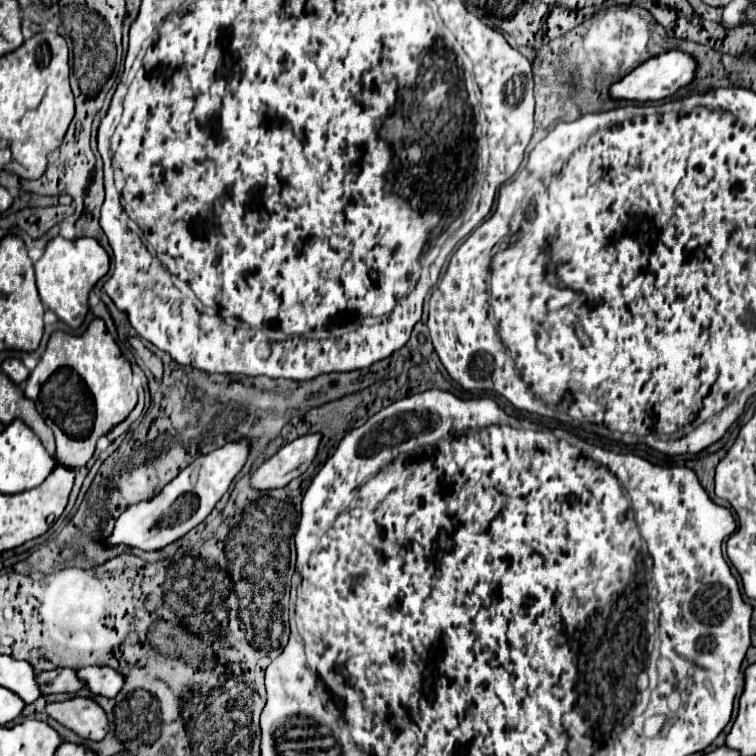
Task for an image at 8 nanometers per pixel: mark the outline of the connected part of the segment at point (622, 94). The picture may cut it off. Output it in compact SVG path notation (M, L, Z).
M680 50L664 52L660 56L654 56L654 58L646 60L636 70L632 70L628 76L624 76L620 82L616 82L610 88L610 94L616 100L620 100L620 98L624 98L624 100L636 100L636 102L664 100L668 96L674 96L680 88L690 86L694 82L694 78L696 78L696 70L698 70L698 60L692 58L690 54L680 52Z

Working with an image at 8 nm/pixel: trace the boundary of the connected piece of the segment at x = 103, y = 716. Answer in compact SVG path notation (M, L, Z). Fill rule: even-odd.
M72 698L48 704L46 714L90 740L102 740L110 732L108 714L92 698Z

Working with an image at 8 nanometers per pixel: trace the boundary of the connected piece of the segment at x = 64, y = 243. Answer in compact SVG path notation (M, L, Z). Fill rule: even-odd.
M54 236L44 250L44 256L34 264L38 294L46 308L56 312L56 316L70 328L78 328L88 312L88 294L94 284L108 272L110 256L94 238L74 238L66 240Z

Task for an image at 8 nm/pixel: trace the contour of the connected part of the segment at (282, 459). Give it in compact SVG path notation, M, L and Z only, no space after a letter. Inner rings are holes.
M306 434L286 444L278 454L252 472L252 486L258 490L284 488L294 478L302 476L314 462L320 440L322 434Z

